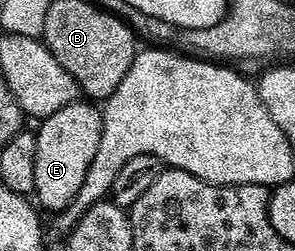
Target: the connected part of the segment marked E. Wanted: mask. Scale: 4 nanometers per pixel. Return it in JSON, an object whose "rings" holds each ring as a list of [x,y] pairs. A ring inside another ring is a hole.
{"rings":[[[77,100],[43,119],[39,126],[40,130],[35,131],[38,152],[34,152],[34,198],[45,211],[59,212],[69,206],[78,188],[82,188],[86,168],[90,168],[94,152],[98,152],[102,110],[91,101]]]}

